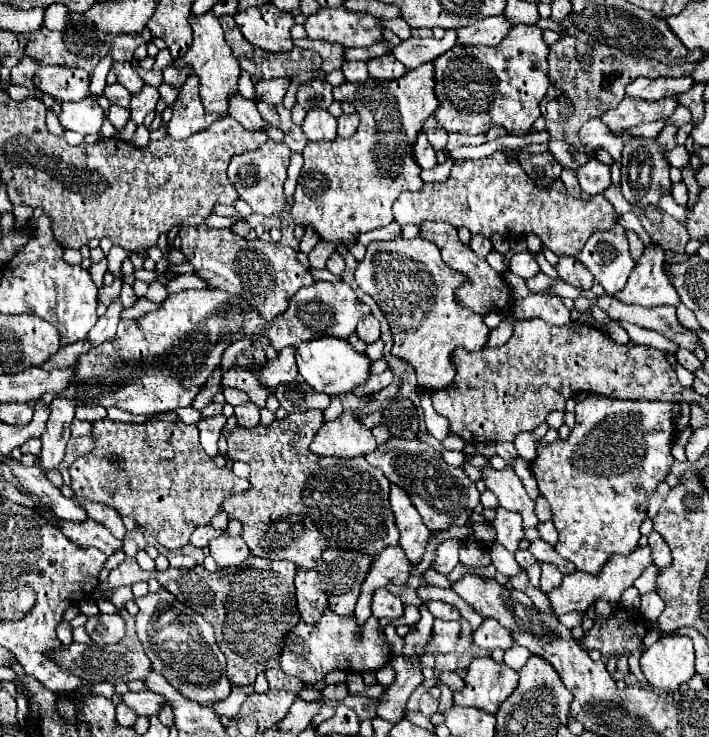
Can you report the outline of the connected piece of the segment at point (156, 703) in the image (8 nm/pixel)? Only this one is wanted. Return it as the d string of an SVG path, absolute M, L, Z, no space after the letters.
M148 691L148 693L124 693L122 701L126 705L130 705L138 715L146 715L146 717L158 715L160 707L166 703L166 699L162 695L152 693L152 691Z

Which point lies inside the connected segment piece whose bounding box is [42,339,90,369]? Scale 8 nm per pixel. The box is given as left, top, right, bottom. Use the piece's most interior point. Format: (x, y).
(67, 354)

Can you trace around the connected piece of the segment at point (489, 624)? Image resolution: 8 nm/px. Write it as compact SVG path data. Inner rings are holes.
M486 617L486 619L482 621L482 625L480 625L478 629L474 629L472 637L474 637L474 643L476 643L478 647L488 649L488 651L492 651L492 649L504 649L504 651L506 651L508 647L514 645L514 639L512 639L510 631L506 631L506 629L504 629L496 619L492 619L492 617Z

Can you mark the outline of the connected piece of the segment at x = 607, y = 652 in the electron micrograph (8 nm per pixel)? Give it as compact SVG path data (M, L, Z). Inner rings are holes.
M616 605L608 617L596 615L594 627L584 633L580 647L584 651L598 649L606 659L620 659L638 649L646 633L648 621L640 615L640 611L628 611Z

